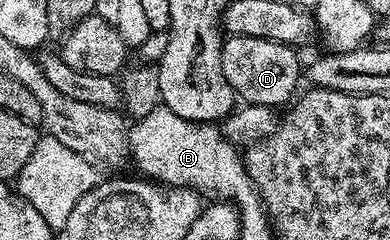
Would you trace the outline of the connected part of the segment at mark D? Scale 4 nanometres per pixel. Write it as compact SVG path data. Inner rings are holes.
M229 36L221 45L221 69L227 82L233 87L234 97L241 99L242 96L245 104L262 104L265 108L276 109L277 104L288 105L294 99L298 91L297 83L303 80L303 64L301 68L301 60L297 57L297 52L296 47L271 42L267 38Z

